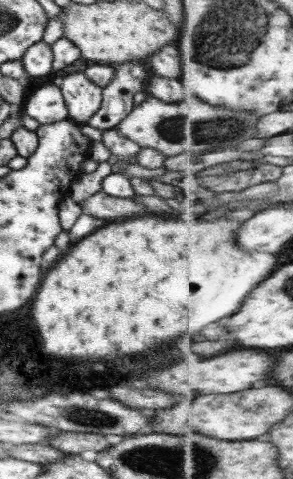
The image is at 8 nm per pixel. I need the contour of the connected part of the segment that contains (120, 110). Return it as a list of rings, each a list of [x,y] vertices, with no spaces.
[[[145,60],[117,63],[113,65],[113,68],[116,71],[112,81],[102,88],[100,109],[85,123],[103,131],[115,128],[133,110],[133,96],[137,92],[144,91],[148,78],[153,75],[145,65]]]

